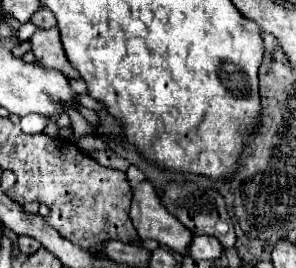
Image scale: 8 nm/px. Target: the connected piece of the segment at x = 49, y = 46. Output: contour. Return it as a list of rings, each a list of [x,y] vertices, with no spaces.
[[[38,28],[38,30],[34,32],[34,36],[30,38],[30,44],[32,44],[32,40],[34,40],[34,56],[36,56],[36,60],[38,60],[44,68],[58,70],[58,72],[62,72],[66,78],[74,78],[74,76],[76,76],[72,64],[68,62],[66,54],[64,54],[58,28],[48,28],[48,30]]]

